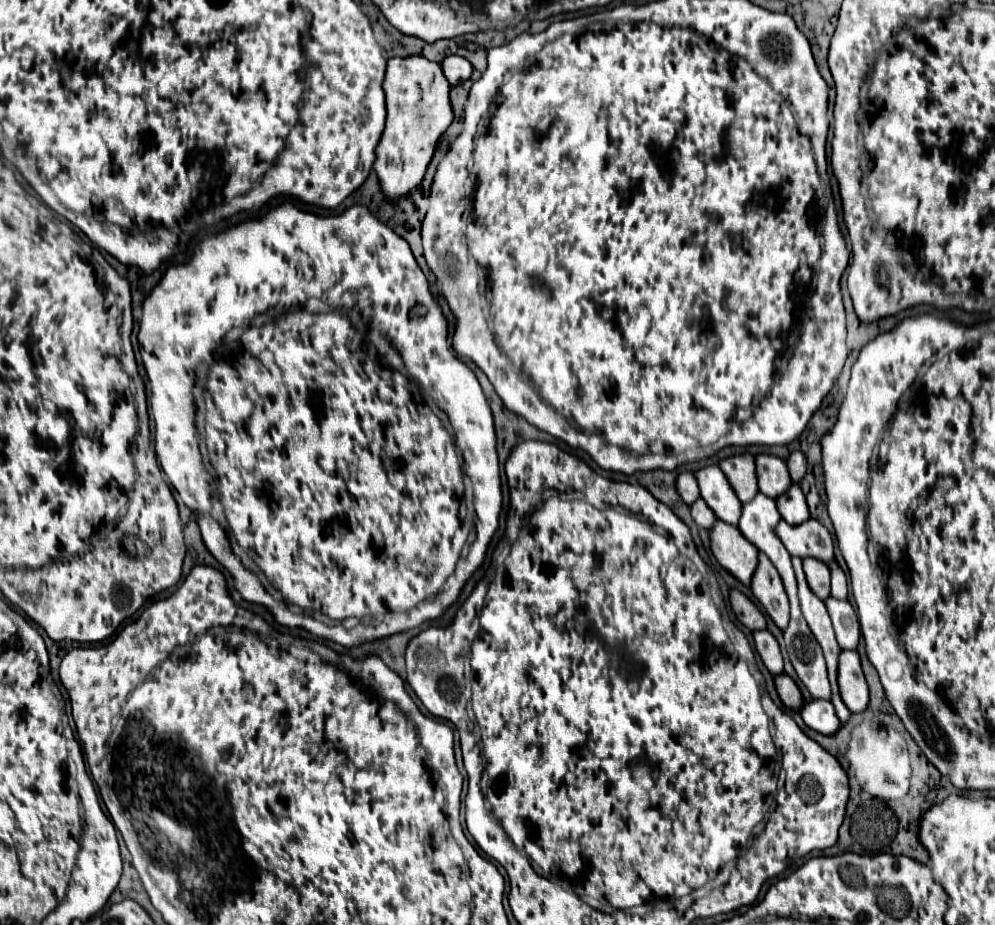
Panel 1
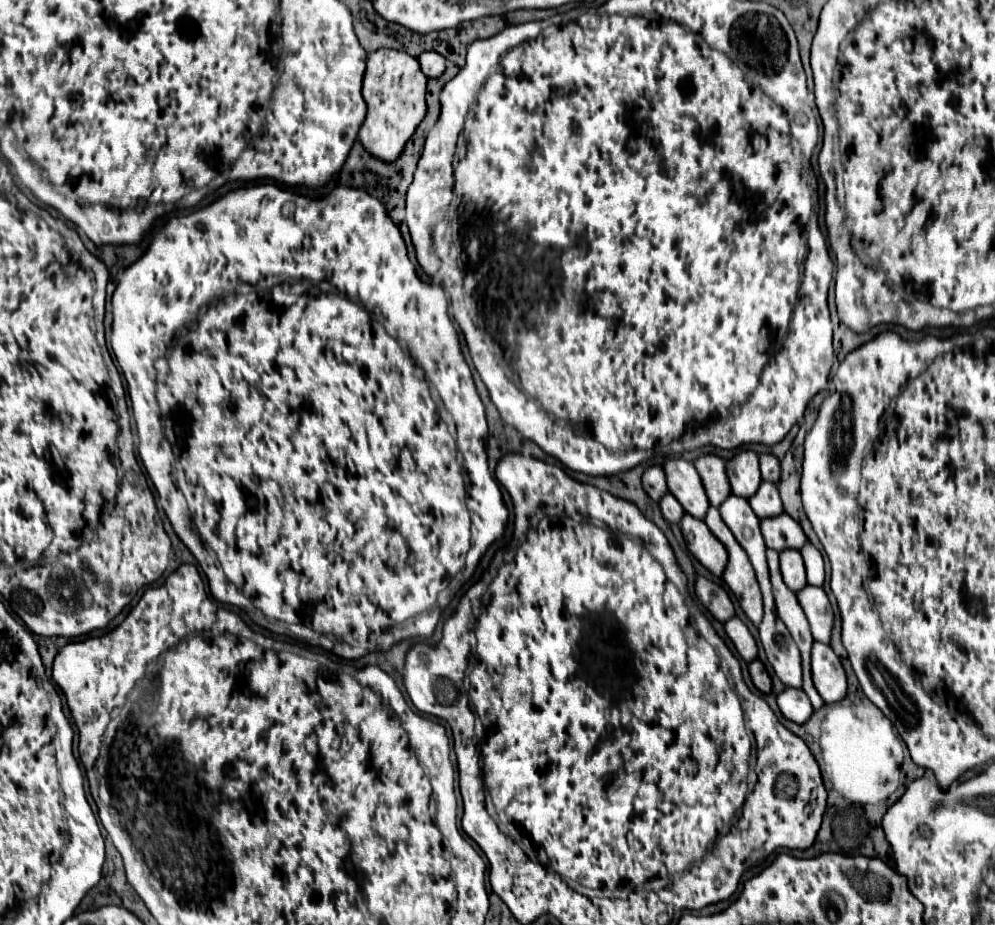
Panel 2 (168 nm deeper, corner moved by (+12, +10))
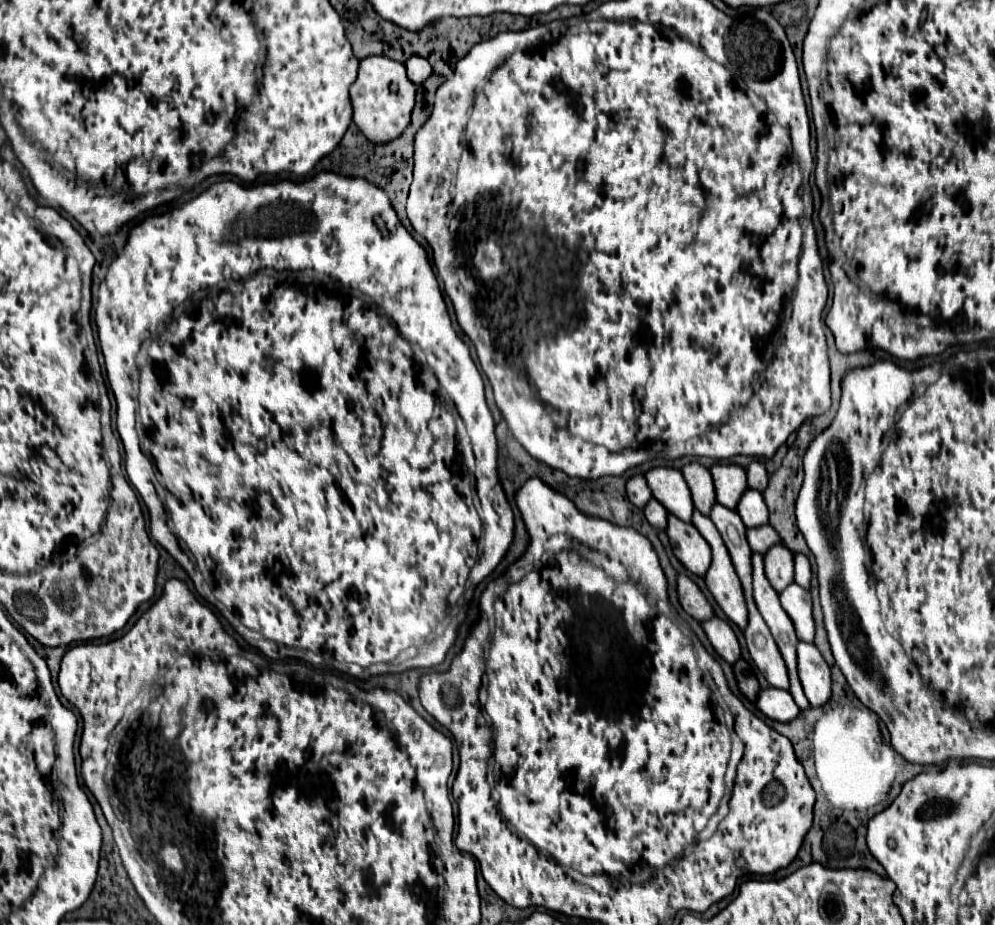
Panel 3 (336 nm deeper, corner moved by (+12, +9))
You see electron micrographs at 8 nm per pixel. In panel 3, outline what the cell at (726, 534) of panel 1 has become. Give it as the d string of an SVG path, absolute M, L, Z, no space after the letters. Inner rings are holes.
M675 515L667 517L667 537L675 557L693 575L705 575L711 565L711 549L691 523L683 523Z

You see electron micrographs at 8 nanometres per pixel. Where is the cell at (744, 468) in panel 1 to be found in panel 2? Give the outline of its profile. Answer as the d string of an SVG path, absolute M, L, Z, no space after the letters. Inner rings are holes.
M707 454L695 460L695 468L703 480L709 502L715 508L729 496L729 478L725 476L725 464L727 462L723 458L713 454Z

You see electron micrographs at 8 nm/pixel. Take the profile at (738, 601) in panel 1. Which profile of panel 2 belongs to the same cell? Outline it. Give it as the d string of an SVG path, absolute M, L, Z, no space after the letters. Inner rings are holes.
M697 576L695 580L695 592L699 596L699 600L703 602L703 606L721 622L727 622L729 618L735 616L735 606L729 598L729 594L725 592L723 586L719 586L713 580L707 580L703 576Z

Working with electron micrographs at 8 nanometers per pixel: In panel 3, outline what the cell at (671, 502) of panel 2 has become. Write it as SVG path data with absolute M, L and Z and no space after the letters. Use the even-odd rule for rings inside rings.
M651 499L645 505L643 513L645 513L645 519L651 523L651 527L655 527L655 529L665 529L667 527L667 511L663 509L663 505L659 501Z

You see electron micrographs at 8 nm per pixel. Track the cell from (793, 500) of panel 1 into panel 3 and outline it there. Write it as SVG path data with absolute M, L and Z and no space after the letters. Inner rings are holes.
M751 489L745 491L741 495L735 511L739 513L739 517L747 529L761 527L769 521L769 511L767 511L763 495L759 491L751 491Z

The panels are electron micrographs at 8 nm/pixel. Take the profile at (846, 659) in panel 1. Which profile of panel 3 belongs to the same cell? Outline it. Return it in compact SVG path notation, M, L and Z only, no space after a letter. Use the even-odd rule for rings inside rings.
M797 643L797 675L811 707L821 707L831 697L831 671L813 643Z

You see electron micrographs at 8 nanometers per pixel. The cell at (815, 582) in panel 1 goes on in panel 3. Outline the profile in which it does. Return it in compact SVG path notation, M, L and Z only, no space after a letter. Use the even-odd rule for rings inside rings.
M775 545L763 555L765 561L765 577L771 587L781 593L787 585L793 583L793 555L783 545Z

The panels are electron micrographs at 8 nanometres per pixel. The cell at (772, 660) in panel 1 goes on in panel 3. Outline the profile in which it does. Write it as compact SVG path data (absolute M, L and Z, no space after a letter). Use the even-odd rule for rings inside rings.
M711 617L709 621L703 621L701 623L711 647L717 651L717 655L727 661L727 663L735 663L739 659L739 643L737 643L737 637L733 633L733 629L729 627L727 621L723 619L717 619L717 617Z

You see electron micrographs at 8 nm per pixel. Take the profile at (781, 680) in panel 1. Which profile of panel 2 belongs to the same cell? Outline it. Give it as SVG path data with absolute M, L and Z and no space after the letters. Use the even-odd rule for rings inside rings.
M757 658L757 660L753 660L753 662L749 664L749 672L751 672L753 684L755 684L761 692L769 694L769 692L771 692L771 688L773 688L773 682L771 682L771 676L769 676L769 672L767 672L765 664Z

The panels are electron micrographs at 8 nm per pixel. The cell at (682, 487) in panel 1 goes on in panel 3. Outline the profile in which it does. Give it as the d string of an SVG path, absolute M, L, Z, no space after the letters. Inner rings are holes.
M633 475L629 481L627 481L627 495L629 495L629 501L635 503L639 509L645 507L645 503L651 499L651 491L645 483L645 477L643 475Z

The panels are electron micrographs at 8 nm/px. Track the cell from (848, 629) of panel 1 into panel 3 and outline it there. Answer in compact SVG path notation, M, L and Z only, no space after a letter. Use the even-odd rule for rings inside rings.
M791 583L787 589L783 589L779 593L779 601L781 601L783 611L793 621L797 637L805 643L813 643L815 623L813 623L813 615L811 615L811 595L809 595L809 591L799 587L797 583Z

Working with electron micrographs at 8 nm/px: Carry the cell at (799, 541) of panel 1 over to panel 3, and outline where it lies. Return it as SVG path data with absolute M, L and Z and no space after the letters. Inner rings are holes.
M761 525L761 527L755 527L755 529L747 529L747 541L749 541L749 547L753 549L753 553L765 553L773 545L781 543L777 531L771 525Z

